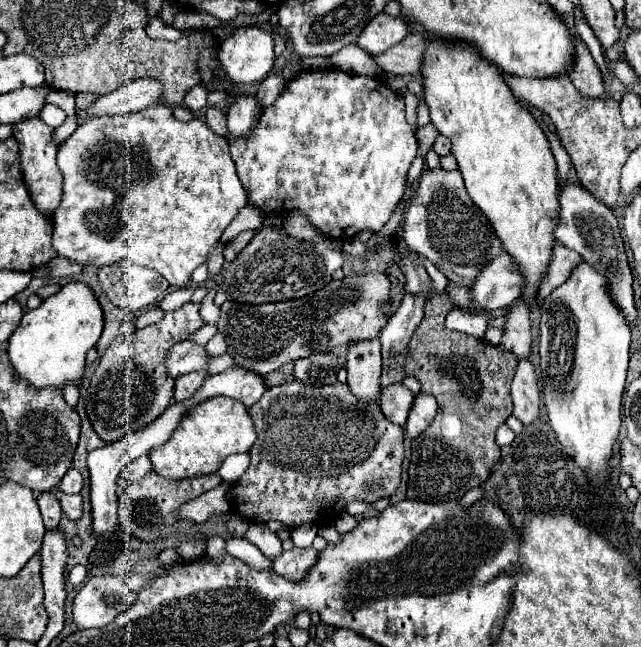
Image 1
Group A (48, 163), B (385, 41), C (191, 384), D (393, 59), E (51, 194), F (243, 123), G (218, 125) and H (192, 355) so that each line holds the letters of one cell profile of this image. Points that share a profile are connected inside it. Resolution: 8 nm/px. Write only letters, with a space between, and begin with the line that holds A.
A E
B
C
D
F
G
H

